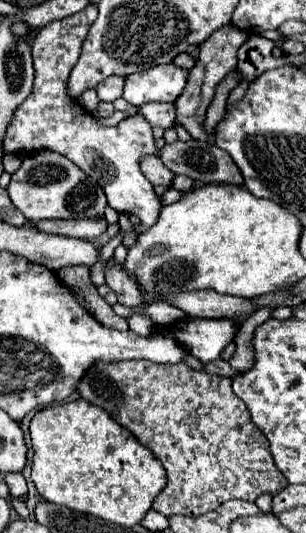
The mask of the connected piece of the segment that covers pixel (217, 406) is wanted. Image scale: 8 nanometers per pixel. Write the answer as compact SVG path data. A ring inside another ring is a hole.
M118 360L118 362L96 362L92 364L92 368L86 370L86 374L80 378L78 382L78 394L82 398L86 398L88 402L100 406L102 410L106 410L120 426L128 428L138 440L140 444L144 444L146 448L150 448L154 452L154 456L162 462L162 466L166 468L166 476L168 476L168 482L166 482L166 488L158 494L158 498L154 500L154 510L164 514L164 516L174 516L174 514L186 514L186 516L200 516L204 512L210 512L214 508L218 508L222 502L226 500L234 500L234 498L240 498L240 500L248 500L248 502L254 502L260 494L268 492L268 494L278 494L282 488L288 486L286 478L282 476L282 472L276 468L274 460L272 460L272 454L270 454L270 448L266 444L266 438L262 436L262 432L254 426L254 422L250 420L250 412L246 408L246 404L242 400L238 400L238 396L232 392L232 380L230 378L224 378L224 376L212 376L212 374L206 374L206 372L198 372L186 364L154 364L150 360Z

